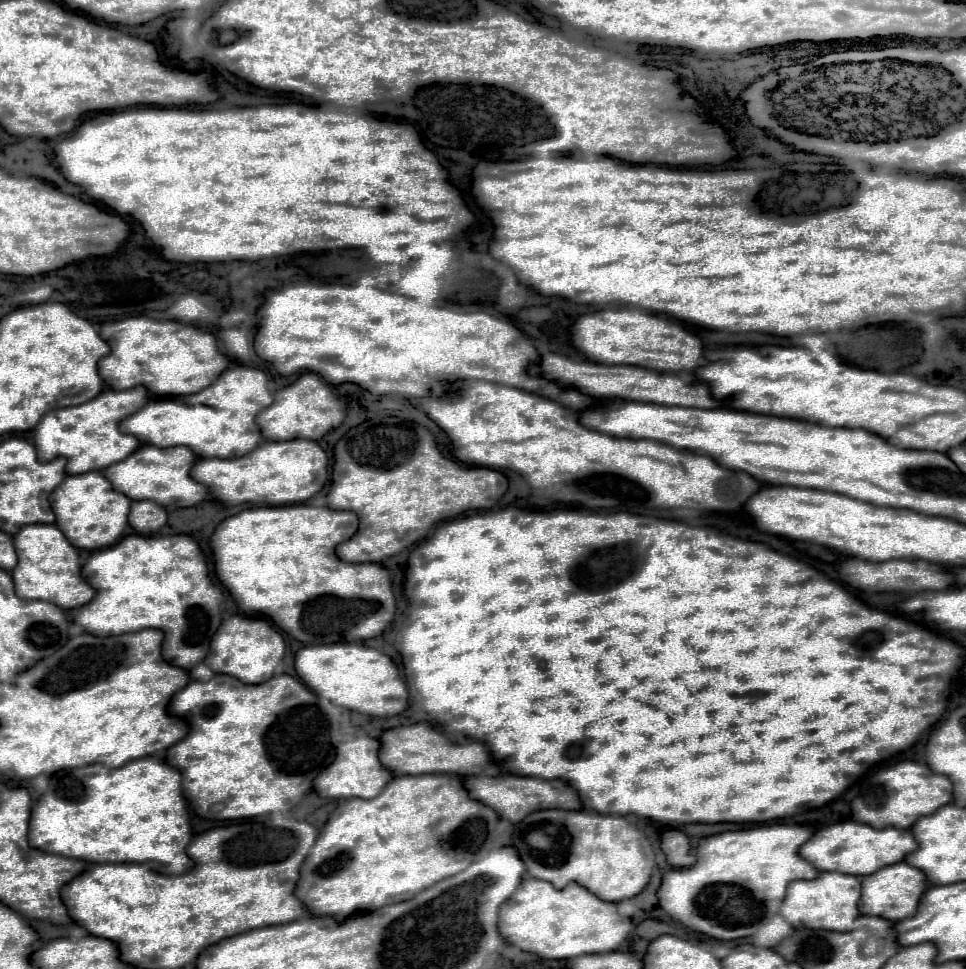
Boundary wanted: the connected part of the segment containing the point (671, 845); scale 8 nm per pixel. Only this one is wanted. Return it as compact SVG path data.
M676 829L662 831L662 851L666 853L668 863L674 867L690 867L696 861L696 857L690 851L688 837Z

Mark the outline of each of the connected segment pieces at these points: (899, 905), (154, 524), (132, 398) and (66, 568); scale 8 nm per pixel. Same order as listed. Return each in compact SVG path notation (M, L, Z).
M906 861L882 867L880 871L866 875L862 879L862 895L860 895L860 913L862 915L876 915L888 921L900 921L906 917L912 917L916 913L920 895L926 889L926 877L920 869L910 867Z
M132 501L128 523L136 533L152 535L166 523L166 519L168 515L162 505L152 503L152 501L140 501L140 503Z
M132 387L128 391L106 389L96 399L90 399L82 405L64 407L50 411L40 419L34 429L34 447L38 461L52 461L56 457L66 457L66 473L78 475L84 471L102 471L120 459L126 459L132 451L138 449L140 441L134 435L124 435L118 429L118 423L138 411L148 401L144 387Z
M28 525L20 527L14 535L14 547L18 555L18 565L12 569L12 579L16 595L20 599L44 599L56 603L60 609L82 607L92 599L94 591L80 577L78 551L64 539L56 525Z

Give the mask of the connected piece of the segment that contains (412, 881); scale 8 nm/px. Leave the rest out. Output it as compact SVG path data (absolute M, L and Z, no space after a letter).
M458 775L394 777L378 797L348 799L330 815L300 867L294 895L312 915L332 915L332 919L344 919L352 911L376 911L384 905L408 901L440 879L452 877L480 861L492 849L496 823L496 811L470 799Z

